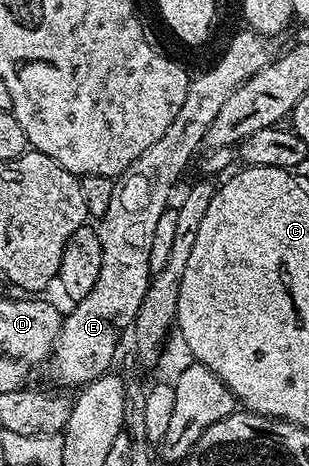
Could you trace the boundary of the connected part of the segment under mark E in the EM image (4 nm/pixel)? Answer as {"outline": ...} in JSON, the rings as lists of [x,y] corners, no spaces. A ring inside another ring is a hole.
{"outline":[[[244,30],[233,36],[233,41],[225,48],[225,53],[217,60],[214,68],[194,75],[187,86],[187,98],[183,98],[183,107],[171,126],[163,133],[163,138],[130,166],[127,172],[116,177],[111,194],[111,203],[107,205],[107,214],[99,218],[96,225],[99,234],[99,246],[103,246],[103,262],[99,266],[99,279],[87,298],[76,301],[73,309],[61,321],[61,332],[53,348],[51,365],[53,376],[61,384],[76,389],[90,384],[95,378],[106,375],[117,356],[117,347],[121,344],[121,335],[137,318],[139,306],[149,289],[151,273],[151,242],[155,238],[155,225],[170,207],[169,191],[173,183],[185,172],[189,159],[205,143],[207,126],[211,126],[215,114],[219,114],[223,102],[244,80],[251,78],[271,59],[270,41],[260,32]]]}

